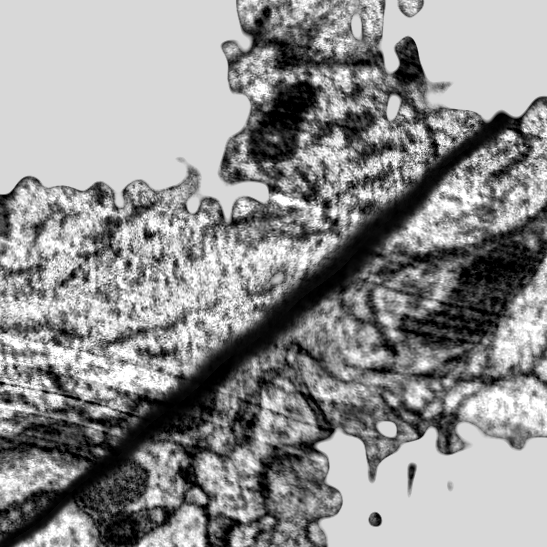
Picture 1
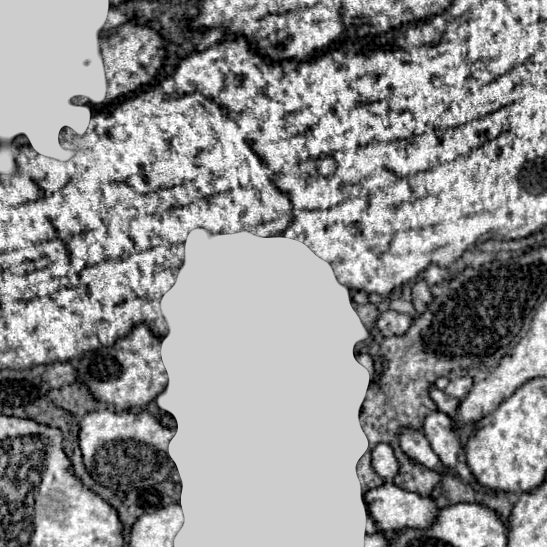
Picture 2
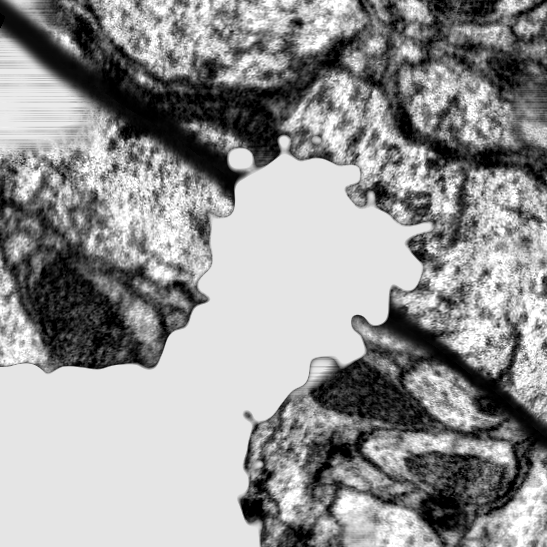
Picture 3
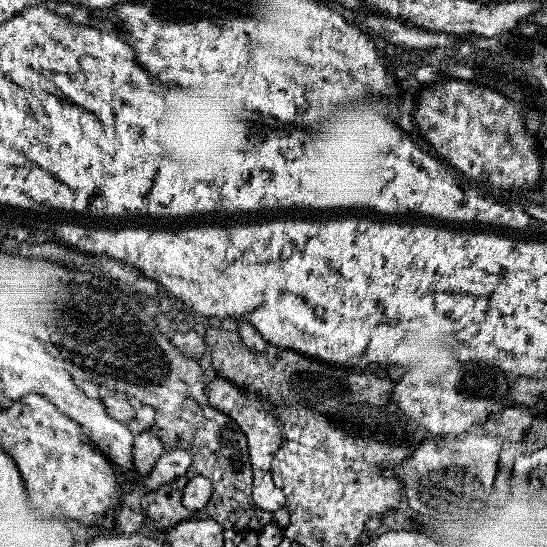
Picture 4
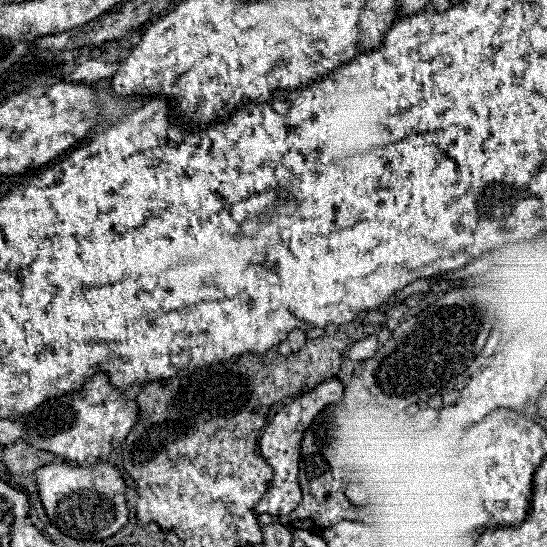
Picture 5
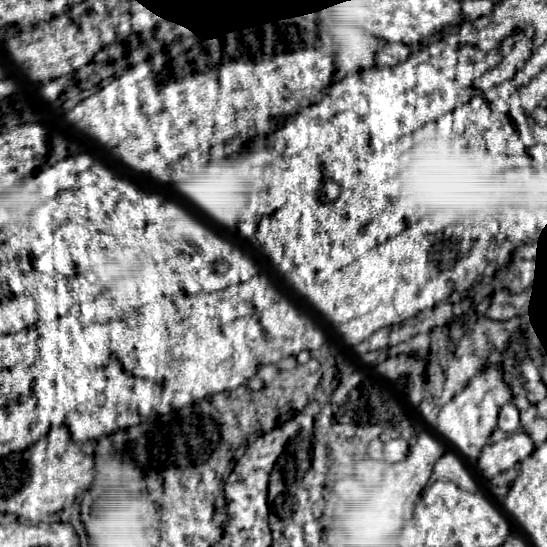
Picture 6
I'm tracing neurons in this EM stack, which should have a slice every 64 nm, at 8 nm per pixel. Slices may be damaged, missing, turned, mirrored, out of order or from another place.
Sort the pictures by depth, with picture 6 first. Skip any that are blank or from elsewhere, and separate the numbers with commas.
6, 5, 4, 2, 3, 1

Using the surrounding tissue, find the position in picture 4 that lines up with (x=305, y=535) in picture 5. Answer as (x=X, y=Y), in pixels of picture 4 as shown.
(x=248, y=533)

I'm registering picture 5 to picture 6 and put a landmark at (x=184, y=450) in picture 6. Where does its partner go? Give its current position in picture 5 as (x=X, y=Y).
(x=217, y=404)

